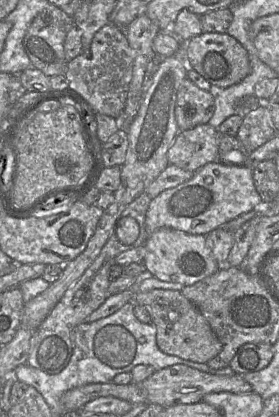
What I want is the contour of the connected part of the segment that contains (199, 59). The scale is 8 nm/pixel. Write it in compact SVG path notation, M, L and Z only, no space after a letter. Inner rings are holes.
M201 33L189 39L186 43L186 64L218 88L237 84L250 73L246 49L228 33Z

